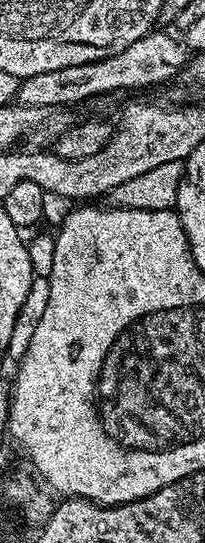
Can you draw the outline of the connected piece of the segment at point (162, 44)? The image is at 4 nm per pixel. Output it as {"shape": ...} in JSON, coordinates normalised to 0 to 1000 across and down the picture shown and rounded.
{"shape":[[[741,55],[668,70],[649,85],[610,85],[610,92],[473,114],[127,140],[93,153],[78,182],[88,190],[146,199],[239,203],[249,195],[337,195],[532,169],[737,162],[751,155],[805,153],[810,147],[849,149],[917,118],[922,90],[878,68],[868,74],[815,59],[829,57]]]}

